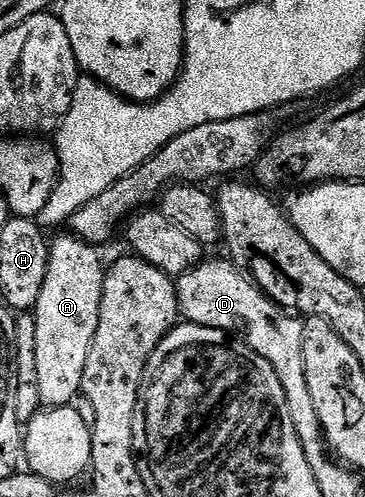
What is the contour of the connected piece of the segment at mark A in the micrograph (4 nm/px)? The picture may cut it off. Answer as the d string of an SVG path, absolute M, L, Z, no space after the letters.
M78 237L52 238L47 279L35 310L35 363L39 367L39 395L45 407L69 407L81 391L83 367L99 327L106 266L96 248Z

